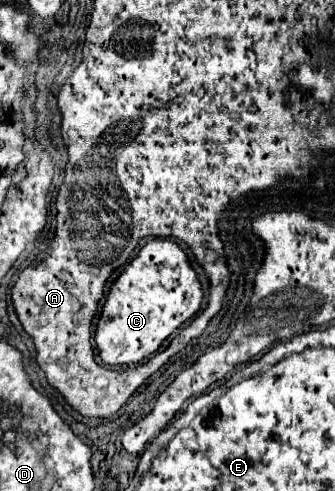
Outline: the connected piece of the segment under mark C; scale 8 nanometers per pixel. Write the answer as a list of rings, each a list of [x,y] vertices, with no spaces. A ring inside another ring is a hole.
[[[167,238],[149,240],[139,250],[139,254],[123,268],[117,280],[111,284],[105,306],[99,314],[99,320],[95,326],[95,344],[103,364],[121,366],[121,364],[139,364],[147,360],[151,354],[159,350],[165,338],[169,338],[187,318],[193,318],[199,312],[201,300],[203,300],[201,282],[195,270],[191,268],[185,252]]]

